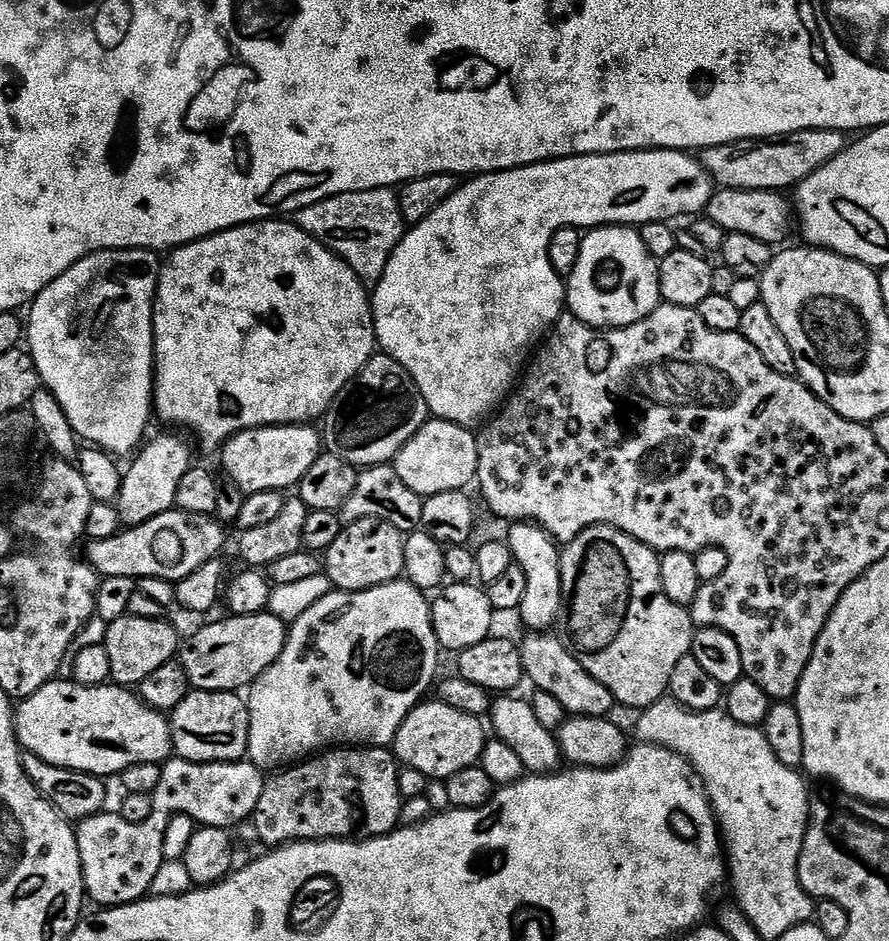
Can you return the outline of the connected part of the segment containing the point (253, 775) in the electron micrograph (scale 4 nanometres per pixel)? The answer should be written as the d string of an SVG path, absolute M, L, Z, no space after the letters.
M169 758L162 765L162 778L152 793L152 809L150 818L146 822L126 822L115 811L105 810L96 816L79 821L75 825L78 854L82 862L84 875L84 891L87 899L92 900L101 909L121 908L124 904L132 904L136 900L143 900L152 891L152 883L158 875L158 870L164 865L164 839L166 826L176 816L189 816L197 825L206 828L235 829L237 826L251 821L256 812L258 798L262 798L265 773L247 759L221 764L199 764L179 758Z

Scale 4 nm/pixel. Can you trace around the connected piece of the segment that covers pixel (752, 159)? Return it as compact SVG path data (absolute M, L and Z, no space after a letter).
M811 128L791 132L785 136L770 136L767 140L739 140L722 146L710 146L699 153L698 159L709 176L721 188L738 190L781 190L795 189L814 170L826 166L846 147L846 136L833 128Z

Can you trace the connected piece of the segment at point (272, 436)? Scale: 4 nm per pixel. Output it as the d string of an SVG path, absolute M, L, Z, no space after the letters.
M275 424L269 428L251 428L237 436L231 436L218 452L224 463L223 475L229 476L244 491L245 496L258 494L262 490L278 492L289 490L288 488L295 489L306 470L310 470L310 466L314 466L314 462L322 454L322 436L314 429L315 427L306 424Z

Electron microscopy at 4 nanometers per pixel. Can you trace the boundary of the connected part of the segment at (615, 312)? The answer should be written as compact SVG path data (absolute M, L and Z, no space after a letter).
M635 227L593 228L584 236L582 250L578 254L578 266L574 266L571 276L566 280L566 308L571 315L577 316L591 328L611 330L642 322L661 303L659 263L650 250L646 250L646 242L642 242Z

